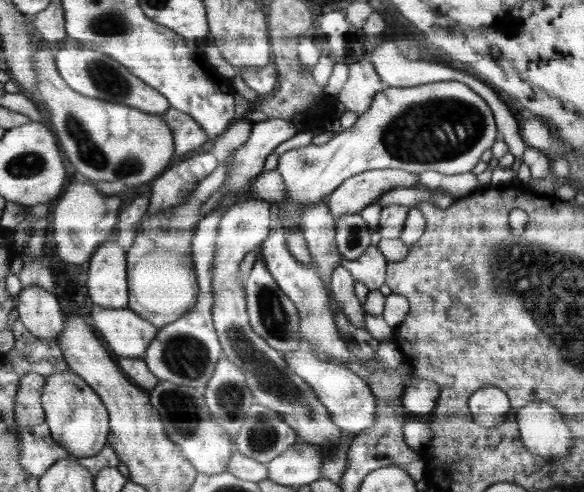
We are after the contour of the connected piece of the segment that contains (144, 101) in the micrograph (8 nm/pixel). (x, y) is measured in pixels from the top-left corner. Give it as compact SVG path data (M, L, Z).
M67 37L63 40L61 48L56 50L54 62L61 79L75 92L79 92L83 96L105 100L105 102L115 102L115 104L125 104L129 108L137 108L137 110L149 112L149 114L163 115L170 106L165 96L145 84L145 82L137 79L137 76L130 74L116 60L113 60L110 56L103 55L101 51L83 46L75 39Z

